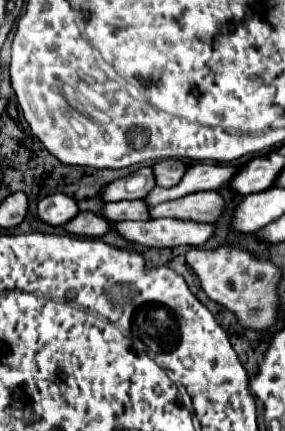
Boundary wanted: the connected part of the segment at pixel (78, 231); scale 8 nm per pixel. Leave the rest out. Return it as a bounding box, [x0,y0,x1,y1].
[64,212,110,238]

